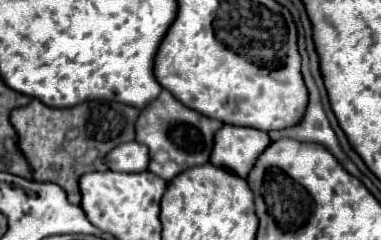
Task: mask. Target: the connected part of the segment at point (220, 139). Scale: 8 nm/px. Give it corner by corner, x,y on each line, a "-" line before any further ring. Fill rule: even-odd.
225,125
215,135
215,149
211,153
211,163
223,169
227,167
231,173
247,179
257,159
269,145
271,139
263,131

